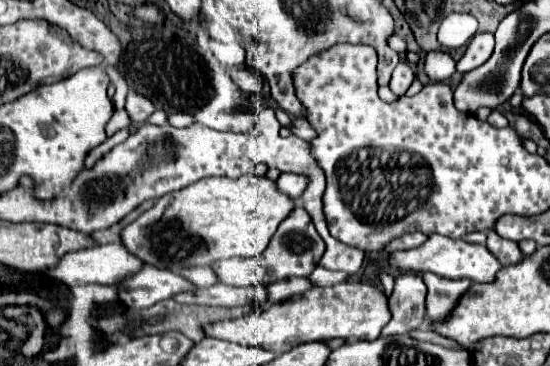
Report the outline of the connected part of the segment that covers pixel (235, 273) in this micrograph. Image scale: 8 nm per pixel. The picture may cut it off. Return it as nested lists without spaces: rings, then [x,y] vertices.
[[[295,207],[293,213],[279,225],[273,239],[269,241],[269,247],[257,255],[257,257],[245,257],[245,259],[225,259],[217,261],[213,265],[217,277],[221,283],[245,287],[245,285],[257,285],[257,283],[275,283],[287,277],[309,277],[313,269],[317,267],[321,255],[325,251],[325,243],[319,237],[309,213],[303,207]]]

